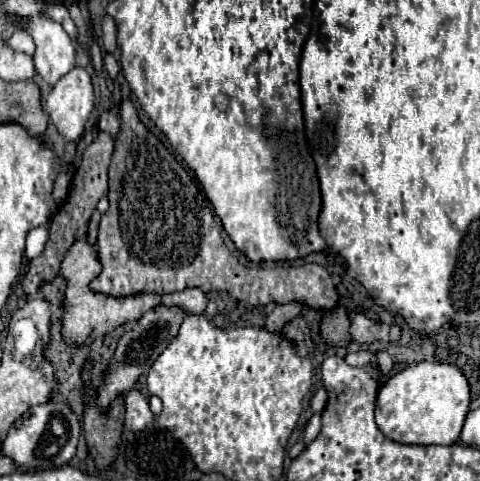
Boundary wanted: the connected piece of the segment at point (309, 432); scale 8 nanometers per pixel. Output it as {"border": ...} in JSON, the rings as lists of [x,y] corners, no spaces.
{"border":[[[314,414],[306,426],[306,432],[304,432],[304,444],[308,446],[320,432],[320,414]]]}

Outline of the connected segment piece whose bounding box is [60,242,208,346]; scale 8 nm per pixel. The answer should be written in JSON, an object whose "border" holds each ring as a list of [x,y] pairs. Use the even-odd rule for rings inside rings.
{"border":[[[74,242],[68,250],[66,256],[62,260],[62,268],[60,274],[66,280],[66,294],[64,294],[64,314],[62,314],[62,336],[66,340],[66,344],[72,346],[88,346],[92,340],[96,340],[98,336],[108,334],[112,328],[128,324],[128,322],[136,322],[140,320],[146,312],[150,312],[150,308],[158,308],[158,304],[166,304],[168,308],[178,306],[188,314],[202,314],[206,310],[208,304],[208,296],[198,290],[198,288],[186,288],[182,292],[174,292],[174,294],[140,294],[140,296],[126,296],[126,298],[112,298],[112,296],[104,296],[104,294],[96,294],[88,288],[88,282],[94,280],[100,272],[100,262],[94,254],[94,250],[90,248],[90,244],[86,242]]]}

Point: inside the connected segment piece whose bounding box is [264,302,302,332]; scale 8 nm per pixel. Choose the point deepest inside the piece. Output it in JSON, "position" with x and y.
{"position":[280,315]}

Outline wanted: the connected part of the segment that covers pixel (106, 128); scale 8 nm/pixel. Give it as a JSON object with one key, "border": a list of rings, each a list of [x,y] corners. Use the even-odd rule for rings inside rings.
{"border":[[[104,112],[104,114],[100,116],[100,130],[106,132],[106,134],[110,134],[112,138],[116,138],[116,134],[118,134],[118,130],[120,130],[118,116],[112,114],[112,112]]]}

